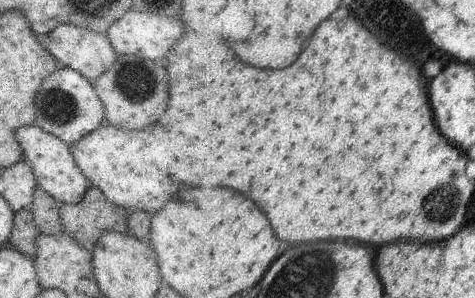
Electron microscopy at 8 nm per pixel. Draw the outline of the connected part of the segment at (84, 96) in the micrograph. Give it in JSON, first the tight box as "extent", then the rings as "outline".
{"extent":[34,67,105,147],"outline":[[[59,67],[44,80],[38,89],[35,104],[37,116],[34,125],[56,135],[70,147],[105,122],[105,109],[94,91],[93,81],[70,68]]]}

